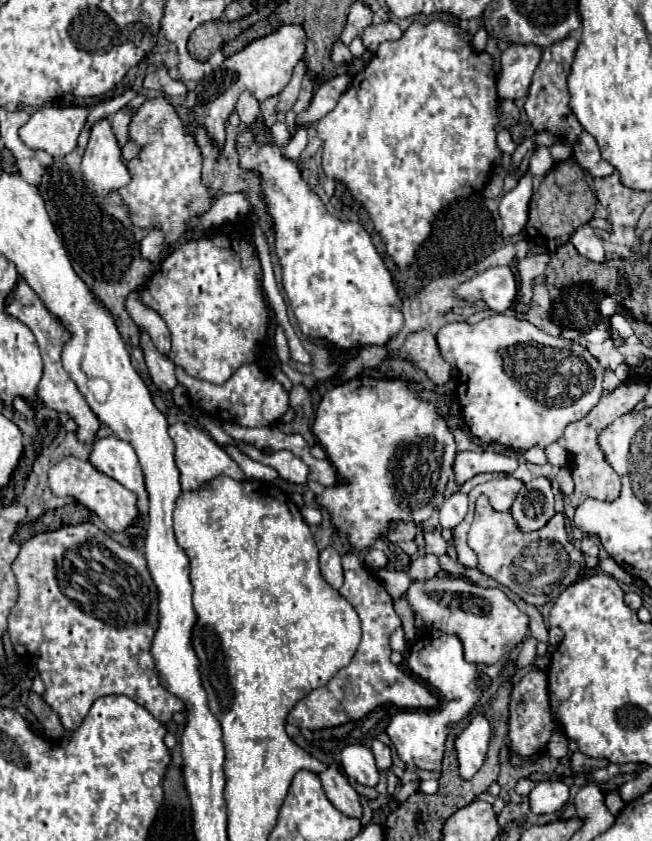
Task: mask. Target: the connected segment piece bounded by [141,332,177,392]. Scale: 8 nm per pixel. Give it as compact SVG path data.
M141 332L141 350L143 350L143 356L145 356L145 362L147 362L149 376L151 376L153 384L163 392L171 392L175 388L175 384L177 384L175 364L171 360L167 360L165 356L161 356L153 348L151 338L149 338L147 332Z

